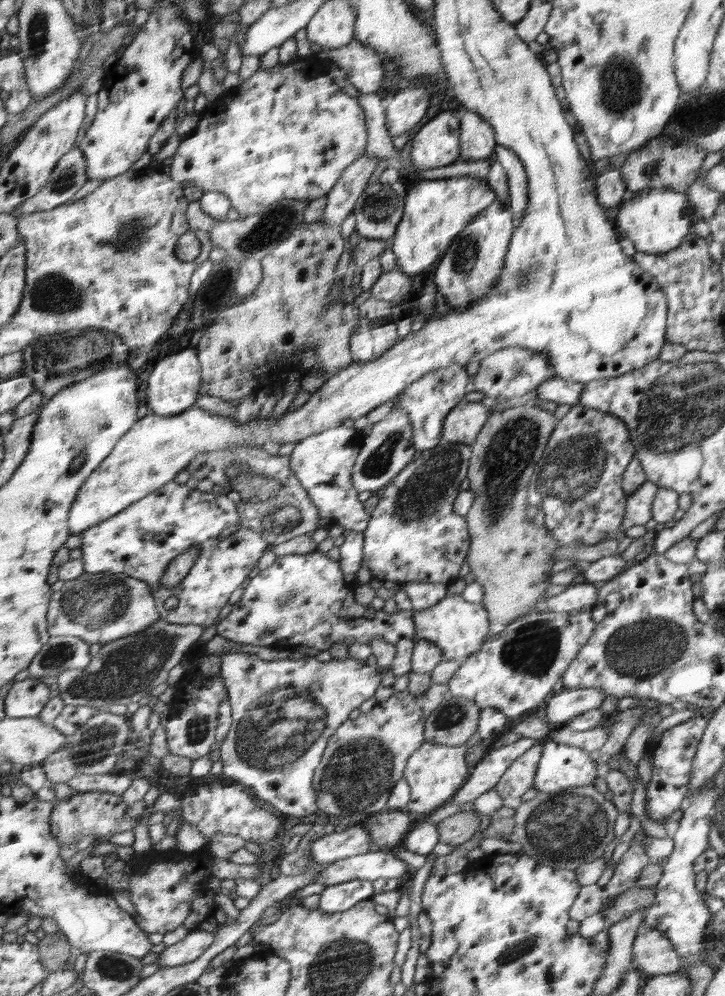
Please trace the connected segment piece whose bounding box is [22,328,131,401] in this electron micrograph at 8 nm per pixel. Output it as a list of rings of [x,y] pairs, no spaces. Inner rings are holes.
[[[87,328],[49,335],[28,344],[22,350],[26,353],[23,374],[32,375],[36,379],[36,390],[42,391],[49,401],[68,386],[78,386],[78,382],[96,376],[114,364],[129,362],[131,352],[126,345],[122,336],[107,329]]]

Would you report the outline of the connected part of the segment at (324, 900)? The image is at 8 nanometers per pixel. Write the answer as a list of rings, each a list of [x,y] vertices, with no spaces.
[[[351,880],[326,887],[320,893],[318,908],[330,914],[352,909],[375,894],[371,880]]]

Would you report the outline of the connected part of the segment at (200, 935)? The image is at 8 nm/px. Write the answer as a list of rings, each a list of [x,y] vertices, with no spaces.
[[[191,931],[185,939],[166,947],[160,954],[157,964],[162,966],[162,969],[191,964],[206,953],[208,948],[216,942],[216,939],[214,932]]]

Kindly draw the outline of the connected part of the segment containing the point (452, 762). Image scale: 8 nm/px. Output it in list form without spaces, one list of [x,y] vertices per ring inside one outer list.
[[[427,740],[424,746],[420,745],[420,750],[416,749],[416,754],[412,753],[412,762],[407,762],[408,774],[404,778],[410,785],[410,798],[405,811],[416,814],[428,814],[442,808],[463,788],[464,778],[471,776],[468,772],[468,766],[464,764],[464,754],[467,754],[464,748],[466,743],[460,746],[448,746],[432,744]]]

